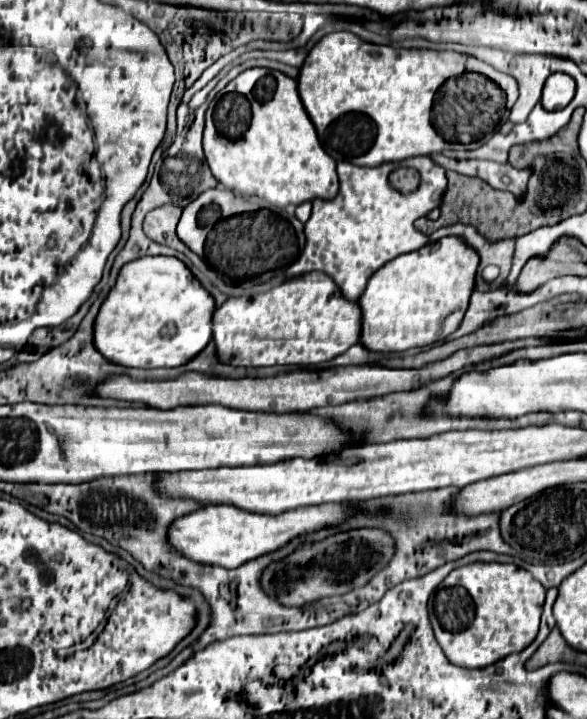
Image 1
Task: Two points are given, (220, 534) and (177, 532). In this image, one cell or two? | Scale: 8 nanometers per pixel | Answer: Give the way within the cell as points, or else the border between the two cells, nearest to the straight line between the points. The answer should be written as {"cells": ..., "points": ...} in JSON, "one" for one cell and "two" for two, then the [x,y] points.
{"cells":"one","points":[[198,532]]}

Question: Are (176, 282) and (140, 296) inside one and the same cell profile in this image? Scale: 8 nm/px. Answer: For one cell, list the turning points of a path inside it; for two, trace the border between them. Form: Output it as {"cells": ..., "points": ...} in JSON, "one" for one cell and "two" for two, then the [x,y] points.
{"cells":"one","points":[[158,289]]}

